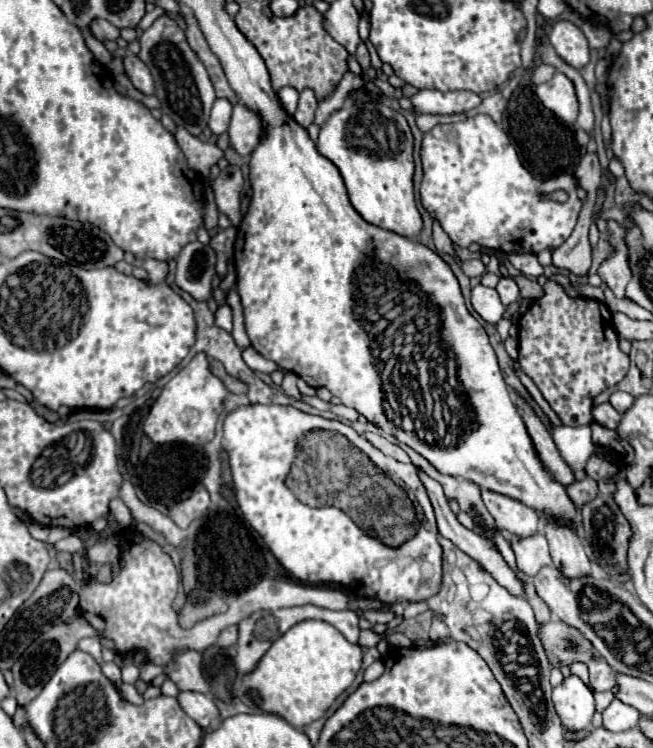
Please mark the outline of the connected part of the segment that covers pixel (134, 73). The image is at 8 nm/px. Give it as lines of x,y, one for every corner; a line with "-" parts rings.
130,54
124,58
124,68
136,90
140,90
146,96
154,94
154,78
152,78
150,70
146,68
146,64
142,64
142,60
138,60
134,54

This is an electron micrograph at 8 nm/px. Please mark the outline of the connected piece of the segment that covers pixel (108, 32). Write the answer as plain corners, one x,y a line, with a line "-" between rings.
92,20
90,30
98,40
116,40
120,36
120,30
112,26
108,20

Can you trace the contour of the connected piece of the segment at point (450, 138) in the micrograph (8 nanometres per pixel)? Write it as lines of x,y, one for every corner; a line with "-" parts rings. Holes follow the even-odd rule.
472,116
466,122
458,124
438,124
422,136
420,146
422,158
422,184
420,184
420,202
424,210
440,222
444,232
460,248
468,248
472,242
478,242
484,248
500,252
542,252
546,248
558,248
574,230
582,202
576,196
578,184
572,174
560,174
550,180
536,180
518,160
514,146
510,144
506,132
490,116
-
564,190
568,194
566,202
542,200
544,194

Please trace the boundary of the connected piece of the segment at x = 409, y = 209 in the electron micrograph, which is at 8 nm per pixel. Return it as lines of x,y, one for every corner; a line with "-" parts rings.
382,102
346,104
320,128
316,148
334,162
344,178
356,212
370,224
402,236
418,236
422,218
414,202
414,138
406,118

